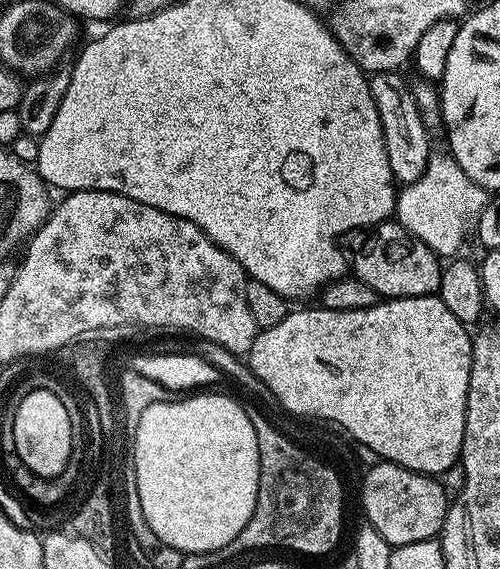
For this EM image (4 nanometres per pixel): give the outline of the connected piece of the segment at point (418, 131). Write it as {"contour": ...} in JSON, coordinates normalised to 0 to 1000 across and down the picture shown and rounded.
{"contour":[[[794,125],[744,130],[738,151],[742,174],[750,174],[750,188],[758,195],[758,216],[766,223],[766,251],[774,258],[774,286],[782,286],[782,308],[788,320],[814,327],[836,318],[854,293],[862,267],[862,230],[842,207],[826,149],[810,144],[802,132]]]}

